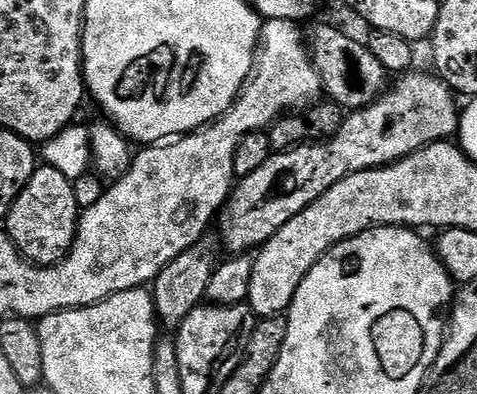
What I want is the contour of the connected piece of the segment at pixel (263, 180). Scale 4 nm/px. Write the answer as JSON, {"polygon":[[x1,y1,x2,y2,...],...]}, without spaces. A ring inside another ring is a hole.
{"polygon":[[411,69,399,74,395,78,398,80,394,84,391,82,373,103,358,110,351,110,343,118,340,129,331,139,306,141,286,149,291,151,286,151,283,155,272,153,268,161,264,161,264,165,256,169,256,173,238,179,236,186,231,190,230,198,227,199,216,219,218,235,222,238,223,245,227,247,227,252,250,253,261,248,262,244,267,243,280,228,288,225,292,217,308,209,312,201,328,193,332,185,344,181,344,177,352,173,360,173,373,167,385,167,387,163,394,163,405,155,416,153,422,147,453,140,458,133,460,118,460,103,458,107,457,101,454,100,457,99,455,92,451,91,448,84,438,78,437,74,429,70,428,72,418,70]]}

